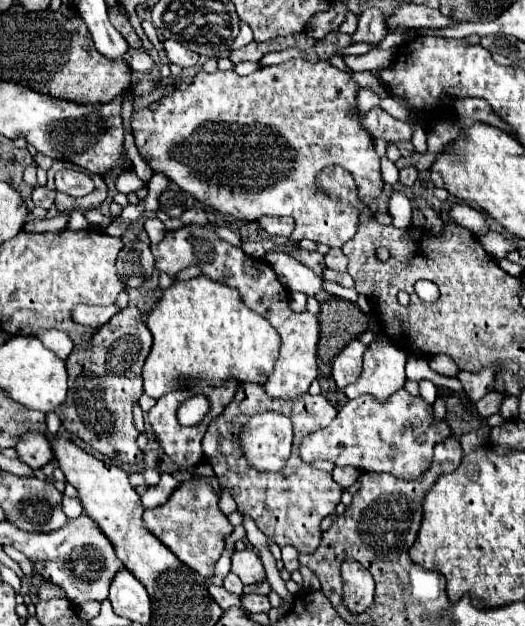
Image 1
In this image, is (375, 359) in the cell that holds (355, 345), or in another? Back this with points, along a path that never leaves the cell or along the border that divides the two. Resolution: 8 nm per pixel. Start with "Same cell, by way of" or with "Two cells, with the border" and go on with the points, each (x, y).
Two cells, with the border (343, 389), (346, 388), (346, 386), (353, 384), (360, 377), (361, 371), (363, 370), (363, 357), (364, 354), (367, 353), (369, 345)

